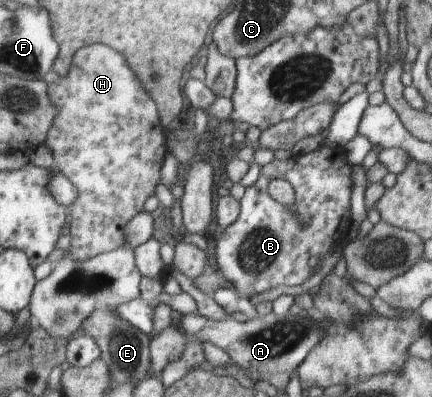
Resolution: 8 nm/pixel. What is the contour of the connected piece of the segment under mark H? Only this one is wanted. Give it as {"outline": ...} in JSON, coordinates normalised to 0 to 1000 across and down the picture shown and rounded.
{"outline":[[[220,111],[220,116],[201,116],[201,121],[183,126],[183,136],[174,136],[174,146],[169,146],[169,166],[164,166],[160,186],[139,194],[127,209],[113,209],[111,234],[116,249],[134,267],[134,290],[125,302],[125,315],[106,338],[106,355],[102,363],[123,383],[125,423],[146,436],[164,456],[164,463],[174,469],[181,484],[178,504],[174,504],[162,521],[155,521],[155,529],[160,529],[160,537],[164,539],[164,610],[153,640],[164,642],[167,652],[199,657],[227,640],[257,635],[289,615],[292,597],[287,594],[287,574],[292,572],[292,564],[317,537],[324,537],[331,529],[336,504],[356,489],[363,461],[373,458],[373,426],[380,398],[389,383],[387,358],[382,355],[375,332],[377,317],[370,312],[359,254],[343,239],[343,232],[329,217],[329,207],[313,196],[313,186],[308,186],[308,202],[303,202],[303,176],[289,171],[285,141],[280,141],[275,131],[266,131],[266,126],[257,126],[252,116],[238,116],[238,111],[229,116],[229,111]]]}

